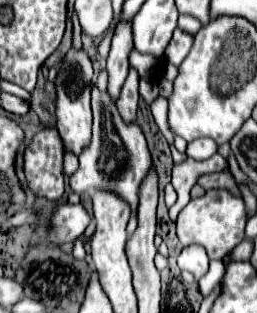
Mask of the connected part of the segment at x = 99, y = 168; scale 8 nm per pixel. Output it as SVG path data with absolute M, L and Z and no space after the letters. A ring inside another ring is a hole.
M92 86L92 114L94 114L94 128L92 140L80 154L80 168L74 176L70 176L70 188L78 194L90 190L112 190L122 196L130 206L132 212L138 204L138 186L150 168L150 150L146 146L144 132L140 124L134 120L132 124L124 122L118 112L116 100L108 96L108 92L100 92L98 86Z

